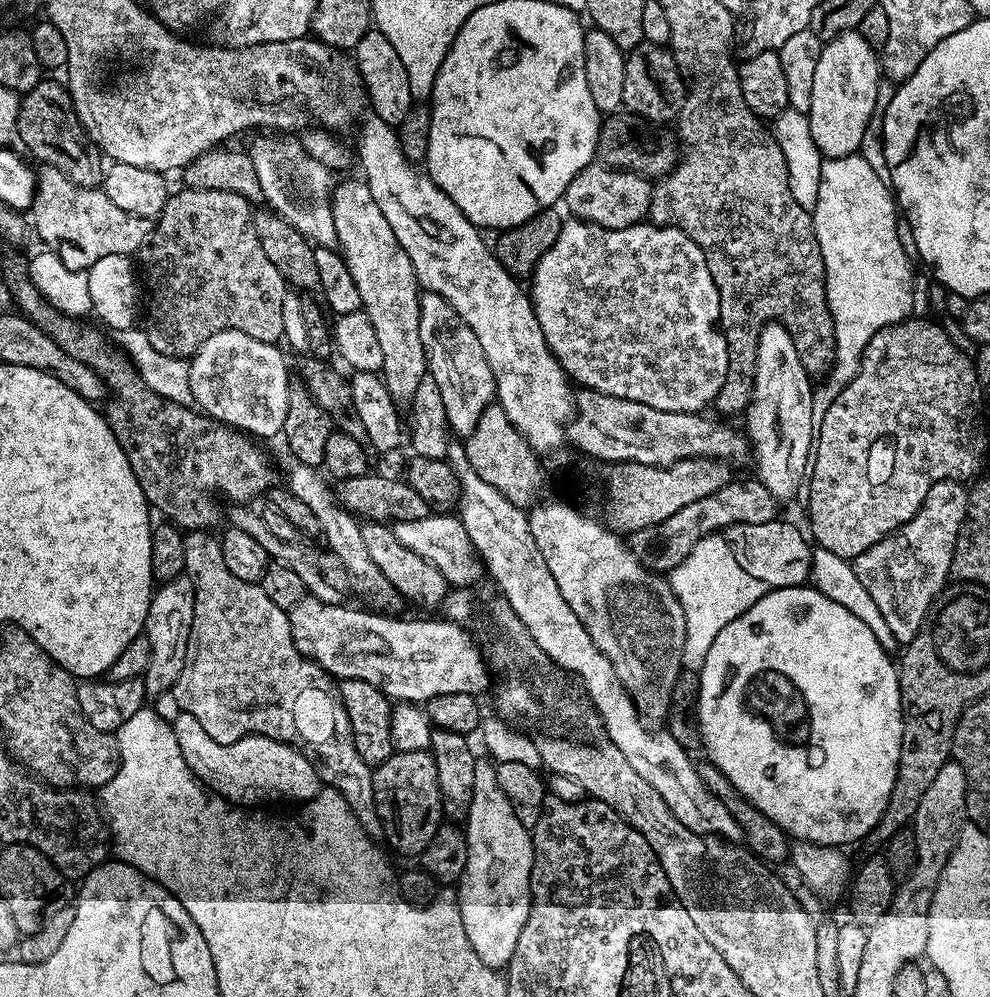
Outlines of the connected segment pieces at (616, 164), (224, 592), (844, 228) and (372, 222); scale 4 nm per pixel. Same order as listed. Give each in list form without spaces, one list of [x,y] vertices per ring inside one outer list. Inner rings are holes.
[[[617,110],[605,115],[600,121],[600,133],[596,143],[596,155],[599,163],[606,168],[619,168],[622,172],[635,172],[645,178],[663,178],[675,170],[680,163],[682,145],[675,135],[668,130],[648,130],[640,140],[640,117],[627,110]]]
[[[192,530],[184,538],[184,575],[190,578],[194,586],[196,605],[194,626],[190,630],[190,642],[186,650],[186,666],[182,674],[178,674],[178,682],[170,693],[171,699],[176,699],[175,707],[186,714],[194,714],[194,718],[202,722],[202,730],[206,730],[214,742],[233,744],[247,736],[265,736],[292,745],[312,761],[327,787],[338,790],[342,798],[346,798],[367,836],[383,837],[383,824],[375,806],[373,769],[362,762],[358,750],[354,750],[348,715],[338,699],[333,677],[297,650],[288,612],[274,606],[259,584],[242,582],[242,578],[234,578],[234,574],[230,574],[222,558],[220,541],[212,534],[208,530]]]
[[[853,154],[851,156],[843,156],[842,158],[838,158],[837,160],[825,159],[824,165],[822,166],[822,178],[820,179],[820,185],[818,186],[818,202],[816,203],[816,208],[812,211],[812,225],[814,226],[814,230],[816,231],[816,237],[818,238],[818,246],[822,250],[822,262],[824,263],[824,281],[826,282],[826,302],[830,306],[830,314],[834,318],[834,342],[836,343],[836,357],[832,360],[832,366],[830,371],[827,373],[826,379],[823,381],[824,388],[817,387],[815,389],[815,396],[813,398],[813,418],[816,422],[821,420],[822,418],[826,418],[826,410],[830,410],[830,402],[834,402],[834,398],[838,398],[838,394],[842,394],[842,390],[848,383],[854,378],[854,374],[860,368],[860,355],[866,350],[866,346],[870,342],[870,338],[874,338],[874,334],[878,334],[878,330],[882,330],[886,326],[890,326],[891,324],[898,324],[901,320],[909,319],[913,315],[912,312],[912,260],[913,257],[910,255],[908,257],[908,252],[904,249],[905,241],[900,239],[898,236],[898,226],[896,225],[896,221],[898,219],[898,205],[894,199],[894,193],[890,187],[889,181],[885,179],[883,175],[880,176],[876,173],[876,168],[871,164],[868,160],[863,160],[863,155]]]
[[[337,183],[330,199],[336,227],[336,244],[350,270],[350,278],[354,278],[354,286],[358,286],[358,294],[362,294],[362,310],[370,318],[374,330],[378,333],[378,342],[382,346],[384,384],[395,401],[410,402],[418,390],[418,382],[428,371],[422,334],[418,332],[421,286],[416,280],[414,266],[410,258],[406,258],[406,250],[398,246],[398,238],[394,238],[394,230],[390,230],[390,222],[386,222],[382,210],[378,210],[378,202],[374,202],[367,184]]]

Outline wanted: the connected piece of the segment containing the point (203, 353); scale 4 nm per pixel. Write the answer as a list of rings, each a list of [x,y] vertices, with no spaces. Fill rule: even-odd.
[[[231,328],[206,338],[190,357],[189,390],[195,407],[213,420],[251,437],[276,436],[284,431],[288,405],[288,364],[276,344],[258,342]]]

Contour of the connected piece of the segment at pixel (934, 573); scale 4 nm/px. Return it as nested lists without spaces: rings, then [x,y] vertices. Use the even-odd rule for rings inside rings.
[[[961,481],[938,482],[930,494],[926,494],[918,514],[914,514],[894,538],[879,540],[868,552],[856,557],[854,567],[858,579],[866,586],[870,598],[874,598],[878,610],[882,610],[882,618],[886,618],[890,630],[894,630],[897,645],[908,644],[914,634],[918,634],[928,607],[949,583],[950,562],[967,505],[968,488]]]

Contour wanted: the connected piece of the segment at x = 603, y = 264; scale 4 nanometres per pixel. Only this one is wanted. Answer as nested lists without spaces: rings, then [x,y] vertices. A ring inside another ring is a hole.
[[[575,218],[565,219],[558,240],[537,261],[530,282],[532,282],[530,299],[532,309],[536,311],[538,326],[542,326],[542,334],[557,362],[564,367],[564,371],[577,385],[592,388],[595,392],[607,396],[626,398],[630,402],[646,402],[646,406],[654,406],[654,410],[695,413],[704,410],[707,404],[709,407],[722,390],[728,373],[728,337],[718,323],[720,318],[718,290],[714,286],[714,278],[710,278],[710,266],[706,266],[704,251],[682,230],[666,228],[662,224],[651,222],[641,222],[629,228],[603,228]]]

